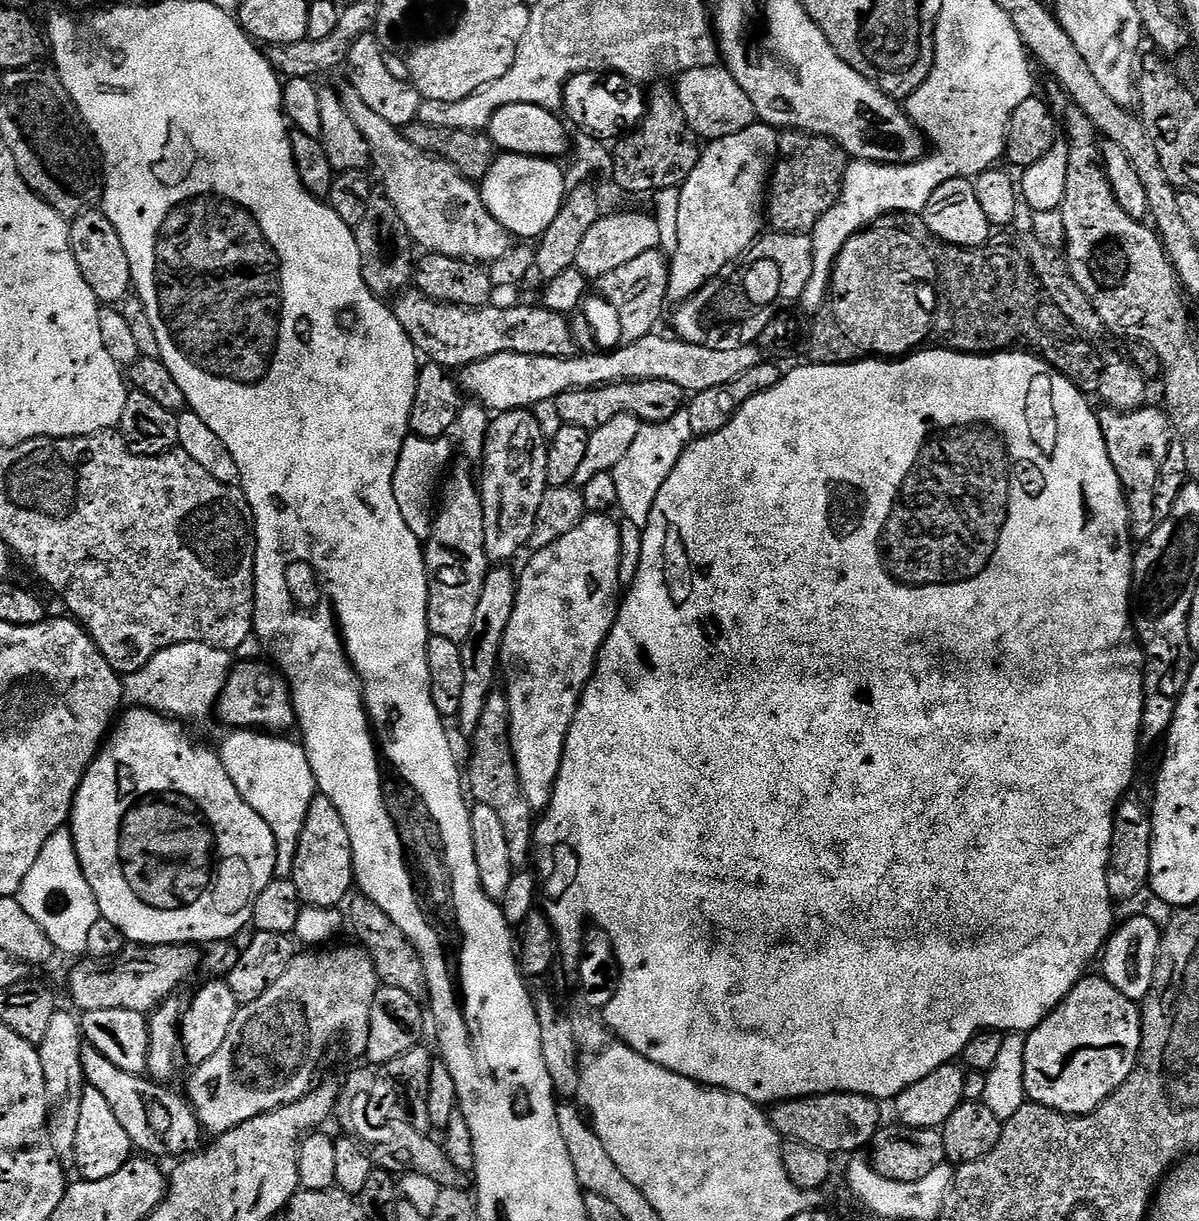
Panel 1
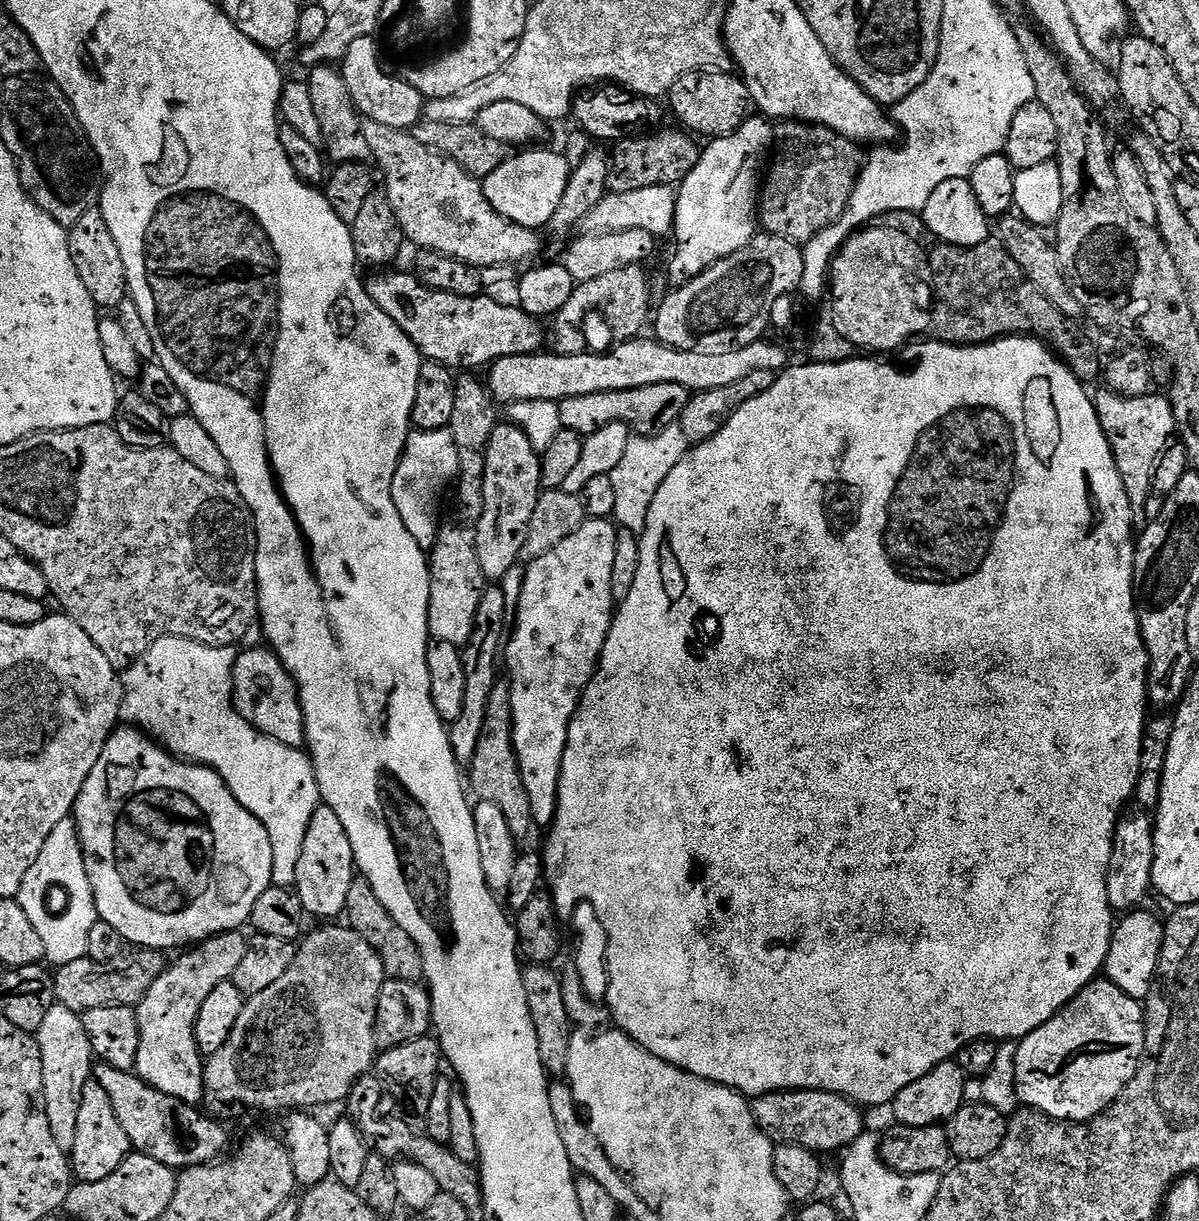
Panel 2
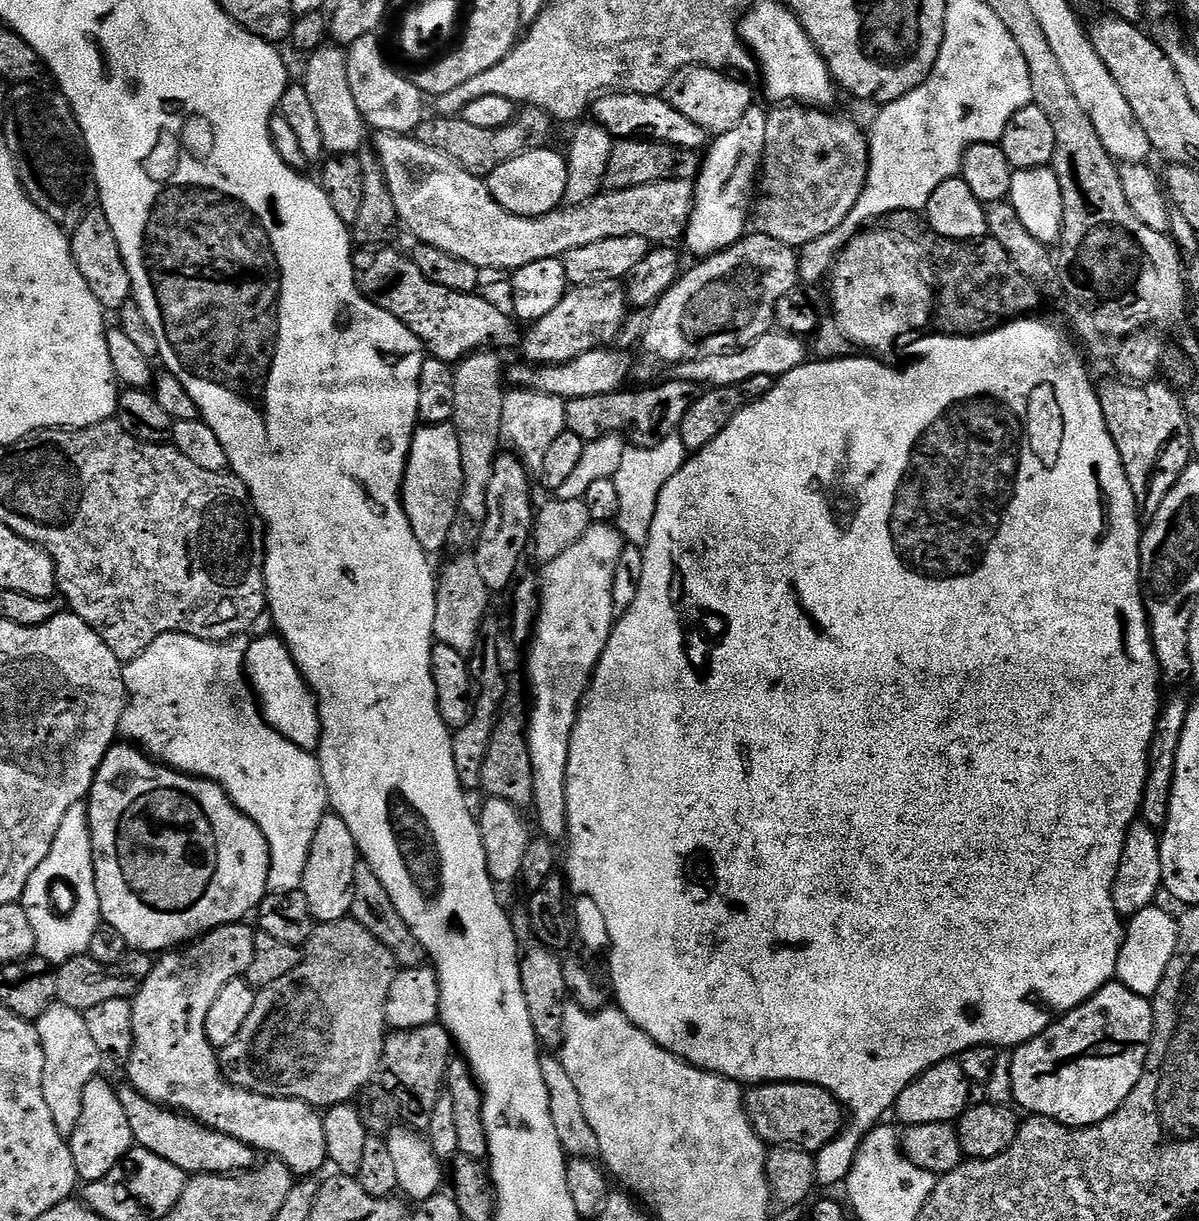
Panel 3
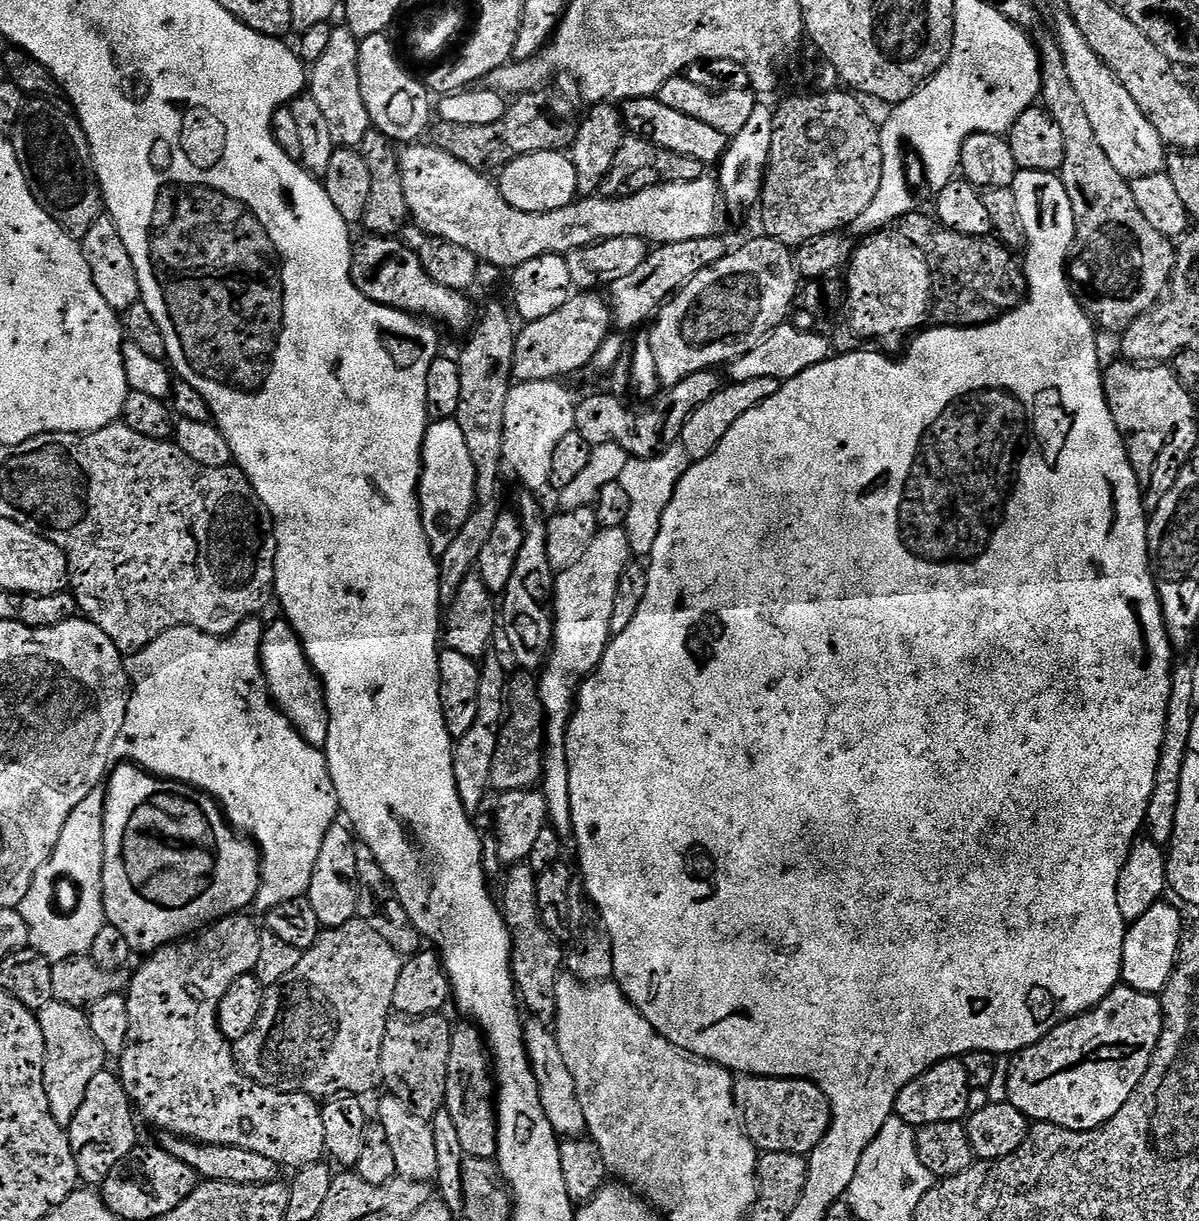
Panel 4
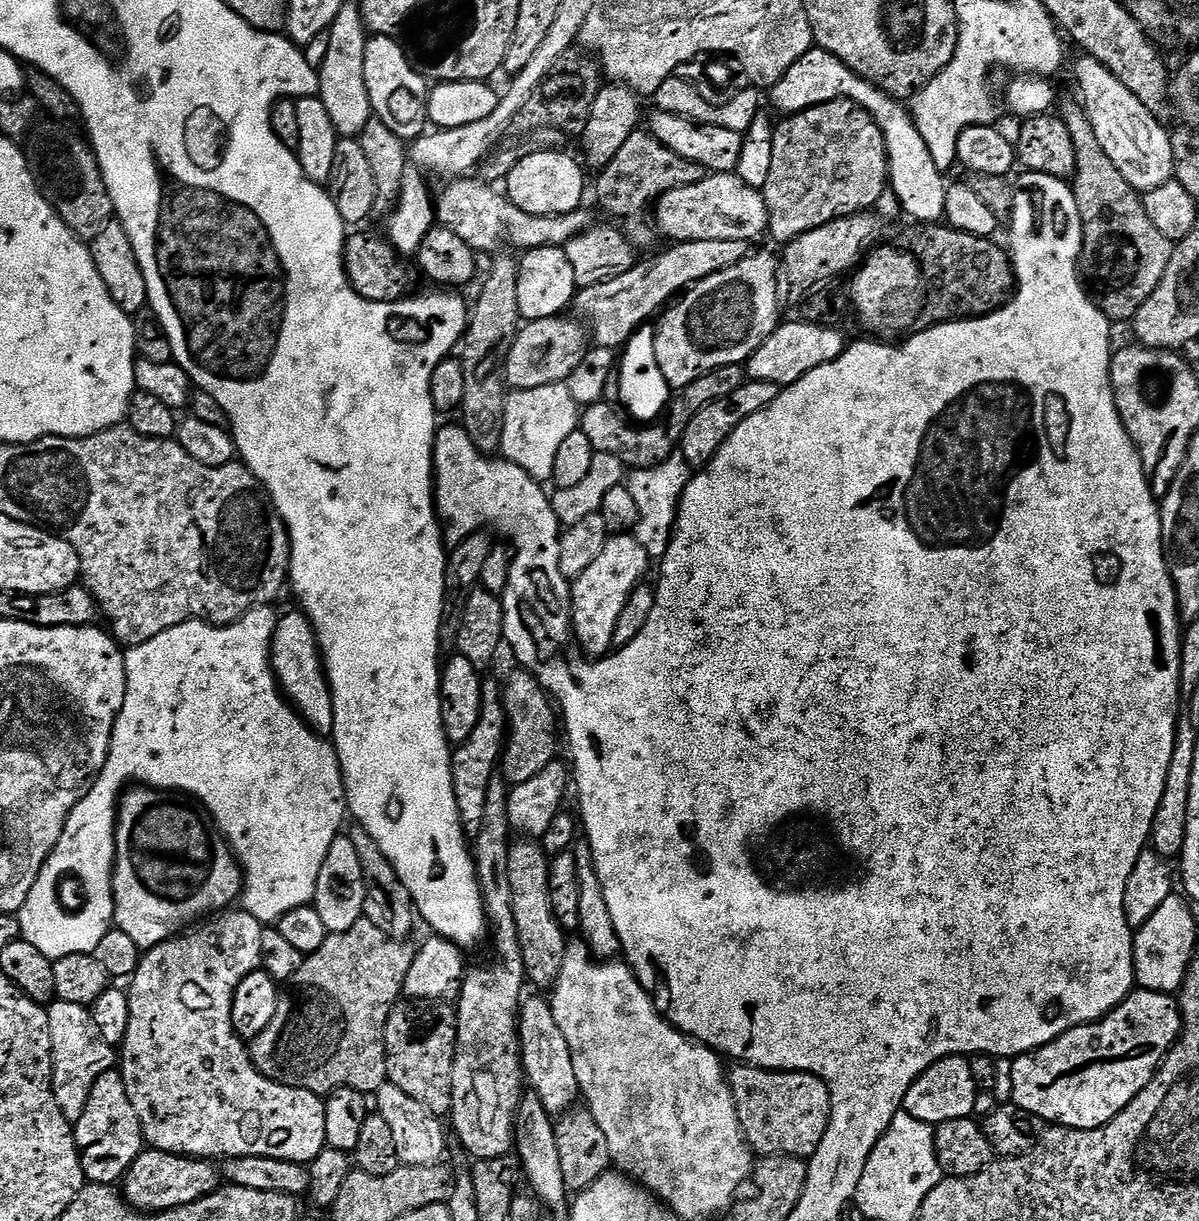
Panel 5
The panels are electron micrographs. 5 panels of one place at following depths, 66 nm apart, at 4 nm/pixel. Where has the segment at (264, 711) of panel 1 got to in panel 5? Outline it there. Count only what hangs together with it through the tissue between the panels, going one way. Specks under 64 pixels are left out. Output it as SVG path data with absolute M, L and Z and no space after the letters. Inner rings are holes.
M293 610L285 616L283 613L277 619L270 659L281 693L291 701L304 723L317 734L331 733L332 690L328 687L328 677L324 671L316 635L302 612Z

